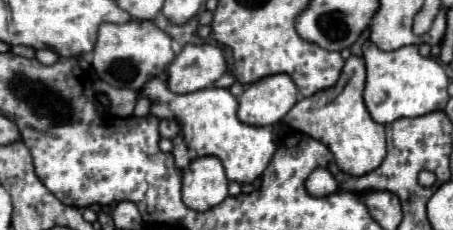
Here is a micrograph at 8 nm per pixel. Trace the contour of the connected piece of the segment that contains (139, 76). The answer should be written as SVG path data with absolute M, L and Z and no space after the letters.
M130 20L126 24L102 24L98 28L98 42L94 46L92 68L100 80L116 88L142 88L152 76L160 76L174 60L172 40L156 24L144 20Z

